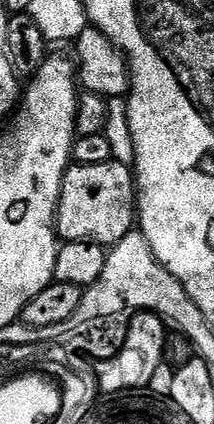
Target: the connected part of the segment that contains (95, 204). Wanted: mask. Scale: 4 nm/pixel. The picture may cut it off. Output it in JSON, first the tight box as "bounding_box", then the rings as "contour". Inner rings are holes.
{"bounding_box":[57,161,137,248],"contour":[[[109,161],[105,164],[85,164],[84,166],[72,164],[67,167],[67,175],[63,177],[61,184],[61,196],[59,197],[59,209],[57,211],[57,234],[63,242],[95,242],[98,246],[110,248],[122,240],[126,234],[132,233],[137,222],[137,187],[135,176],[131,166],[119,162]]]}

